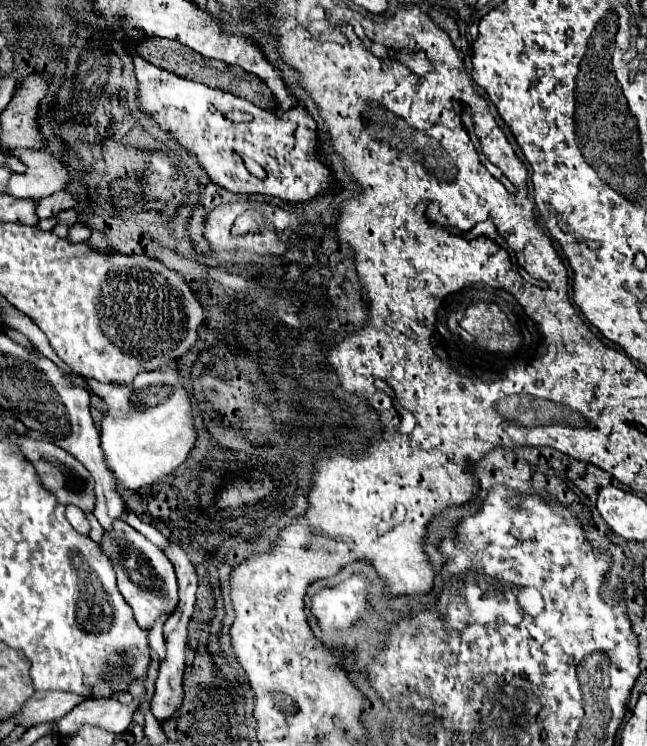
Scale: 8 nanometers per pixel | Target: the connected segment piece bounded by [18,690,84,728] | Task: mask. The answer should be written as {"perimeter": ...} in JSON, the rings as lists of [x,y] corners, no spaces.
{"perimeter":[[[62,690],[38,692],[26,702],[24,710],[18,714],[18,724],[24,724],[26,728],[30,728],[40,722],[54,722],[66,716],[82,700],[84,698],[78,694],[68,694]]]}

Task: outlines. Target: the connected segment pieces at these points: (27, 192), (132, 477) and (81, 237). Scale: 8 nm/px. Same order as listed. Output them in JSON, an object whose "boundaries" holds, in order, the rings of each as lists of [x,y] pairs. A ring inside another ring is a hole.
{"boundaries":[[[[14,150],[26,162],[26,174],[12,174],[8,194],[18,198],[44,198],[60,192],[70,182],[70,166],[44,150]]],[[[178,368],[140,372],[130,386],[100,384],[86,380],[88,388],[108,404],[108,416],[102,420],[102,450],[114,478],[124,488],[138,490],[176,470],[190,454],[196,442],[192,404],[182,390]]],[[[76,223],[69,230],[68,239],[71,242],[83,242],[88,240],[91,236],[91,230],[85,225]]]]}

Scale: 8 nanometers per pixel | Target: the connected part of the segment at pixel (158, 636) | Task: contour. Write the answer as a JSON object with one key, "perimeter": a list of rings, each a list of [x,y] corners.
{"perimeter":[[[166,618],[158,620],[152,628],[152,632],[148,634],[148,642],[150,642],[150,650],[156,654],[158,660],[166,658],[166,644],[164,644],[164,636],[162,636],[162,626],[164,626]]]}

